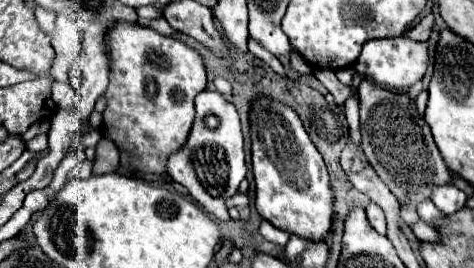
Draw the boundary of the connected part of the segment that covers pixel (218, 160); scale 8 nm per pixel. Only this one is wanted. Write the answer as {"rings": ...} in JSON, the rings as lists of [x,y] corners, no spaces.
{"rings":[[[202,91],[196,95],[196,117],[194,117],[194,125],[190,129],[190,135],[186,139],[186,143],[174,151],[172,155],[168,155],[166,159],[166,173],[180,185],[184,185],[190,195],[208,211],[212,213],[216,219],[220,221],[230,221],[228,209],[224,205],[226,199],[230,199],[232,195],[238,193],[238,185],[244,181],[246,177],[246,163],[244,163],[244,139],[242,139],[242,131],[240,131],[240,117],[236,107],[226,101],[218,91]]]}

